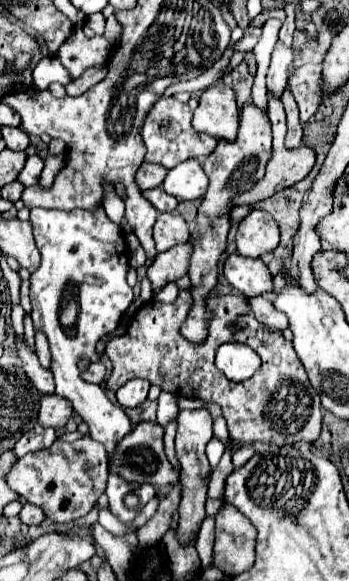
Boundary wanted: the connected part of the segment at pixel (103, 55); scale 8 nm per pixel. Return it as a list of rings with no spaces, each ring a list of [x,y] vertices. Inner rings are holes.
[[[81,28],[73,30],[71,38],[65,40],[57,52],[57,58],[65,64],[73,78],[95,64],[105,64],[109,58],[109,42],[103,36],[87,38]]]

